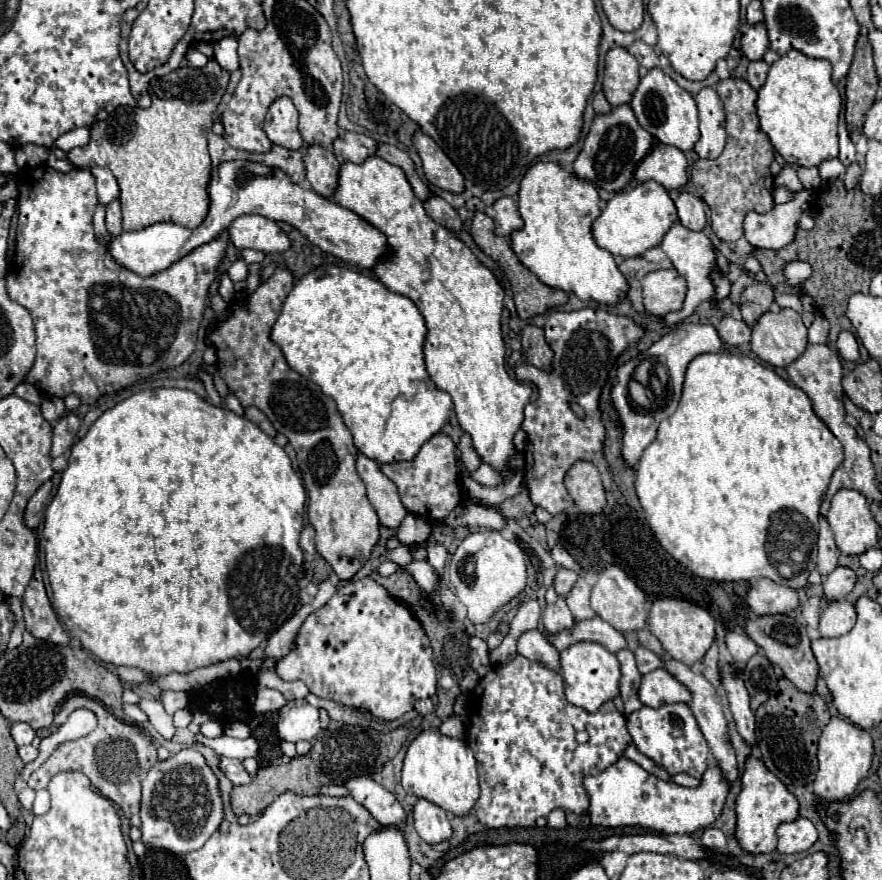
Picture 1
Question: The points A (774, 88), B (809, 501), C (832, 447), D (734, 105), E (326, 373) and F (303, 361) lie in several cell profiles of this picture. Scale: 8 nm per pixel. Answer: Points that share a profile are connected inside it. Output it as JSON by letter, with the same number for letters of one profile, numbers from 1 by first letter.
{"A":1,"B":2,"C":2,"D":3,"E":4,"F":4}

